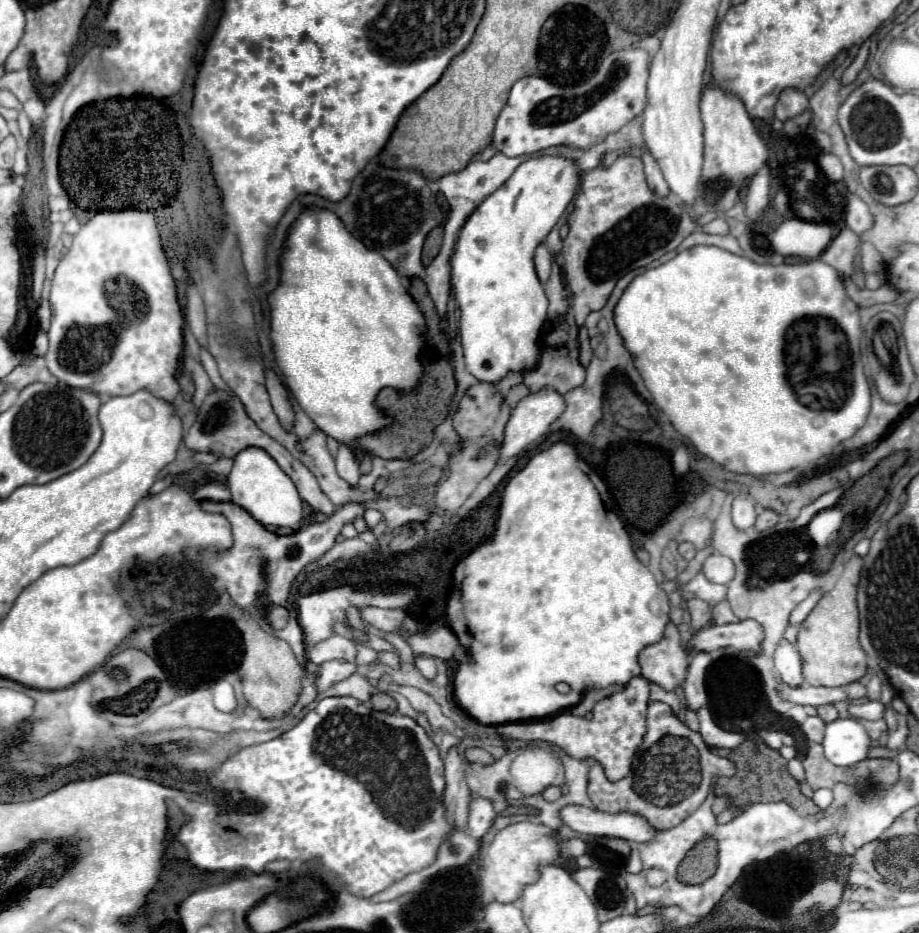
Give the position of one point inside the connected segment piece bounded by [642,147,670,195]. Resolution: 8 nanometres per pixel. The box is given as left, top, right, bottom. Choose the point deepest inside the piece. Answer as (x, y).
(653, 174)

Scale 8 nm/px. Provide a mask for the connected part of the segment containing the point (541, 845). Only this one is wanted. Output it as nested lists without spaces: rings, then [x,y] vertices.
[[[514,823],[504,827],[496,833],[494,841],[490,843],[480,869],[480,883],[482,883],[482,899],[512,903],[516,901],[524,887],[534,883],[540,877],[540,865],[554,865],[560,859],[560,845],[554,837],[554,829],[538,823]]]

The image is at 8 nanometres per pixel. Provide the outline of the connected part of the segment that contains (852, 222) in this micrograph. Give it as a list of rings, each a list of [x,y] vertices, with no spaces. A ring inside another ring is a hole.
[[[850,195],[848,199],[848,213],[846,213],[846,225],[856,233],[864,233],[866,229],[872,227],[872,215],[868,211],[868,205],[858,199],[856,195]]]

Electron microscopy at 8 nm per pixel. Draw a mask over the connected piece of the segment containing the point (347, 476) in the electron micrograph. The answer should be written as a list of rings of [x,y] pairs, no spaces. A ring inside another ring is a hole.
[[[340,445],[338,455],[336,455],[336,469],[338,469],[338,475],[340,475],[344,481],[348,481],[352,487],[356,487],[358,477],[360,477],[358,459],[356,459],[354,451],[352,451],[348,445]]]

